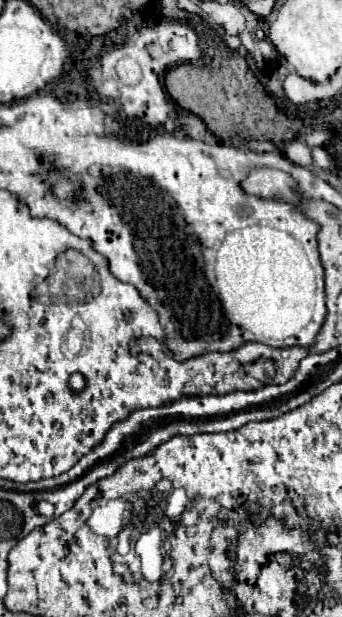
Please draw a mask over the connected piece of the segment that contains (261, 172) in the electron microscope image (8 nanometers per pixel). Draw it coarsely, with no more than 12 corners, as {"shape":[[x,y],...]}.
{"shape":[[255,168],[245,192],[299,202],[289,174]]}

